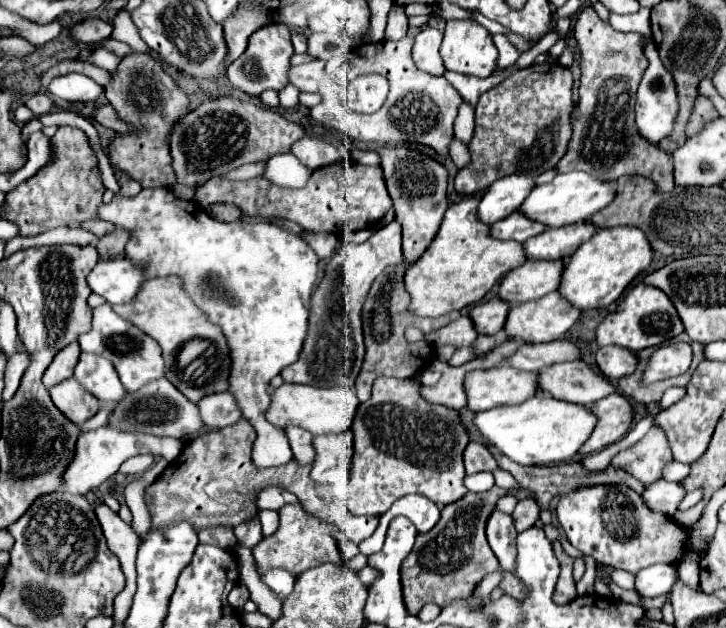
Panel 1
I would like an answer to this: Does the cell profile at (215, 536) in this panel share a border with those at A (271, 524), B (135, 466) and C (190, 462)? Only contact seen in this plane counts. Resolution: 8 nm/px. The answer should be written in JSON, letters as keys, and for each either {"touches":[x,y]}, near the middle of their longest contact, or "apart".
{"A":"apart","B":"apart","C":{"touches":[215,526]}}

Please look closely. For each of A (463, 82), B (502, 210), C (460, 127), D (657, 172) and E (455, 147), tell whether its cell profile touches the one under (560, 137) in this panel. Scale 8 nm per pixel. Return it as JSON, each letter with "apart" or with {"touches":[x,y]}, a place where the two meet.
{"A":{"touches":[493,85]},"B":{"touches":[506,176]},"C":{"touches":[474,125]},"D":{"touches":[569,137]},"E":{"touches":[470,157]}}

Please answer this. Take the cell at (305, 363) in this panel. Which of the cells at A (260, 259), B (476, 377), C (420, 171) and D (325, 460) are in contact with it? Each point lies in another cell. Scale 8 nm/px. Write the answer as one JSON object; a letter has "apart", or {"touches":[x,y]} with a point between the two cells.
{"A":{"touches":[304,338]},"B":"apart","C":{"touches":[401,239]},"D":"apart"}

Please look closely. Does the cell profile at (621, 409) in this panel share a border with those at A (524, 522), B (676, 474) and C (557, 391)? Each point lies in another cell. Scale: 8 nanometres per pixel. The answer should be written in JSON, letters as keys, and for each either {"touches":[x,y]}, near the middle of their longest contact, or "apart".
{"A":"apart","B":"apart","C":{"touches":[602,397]}}

